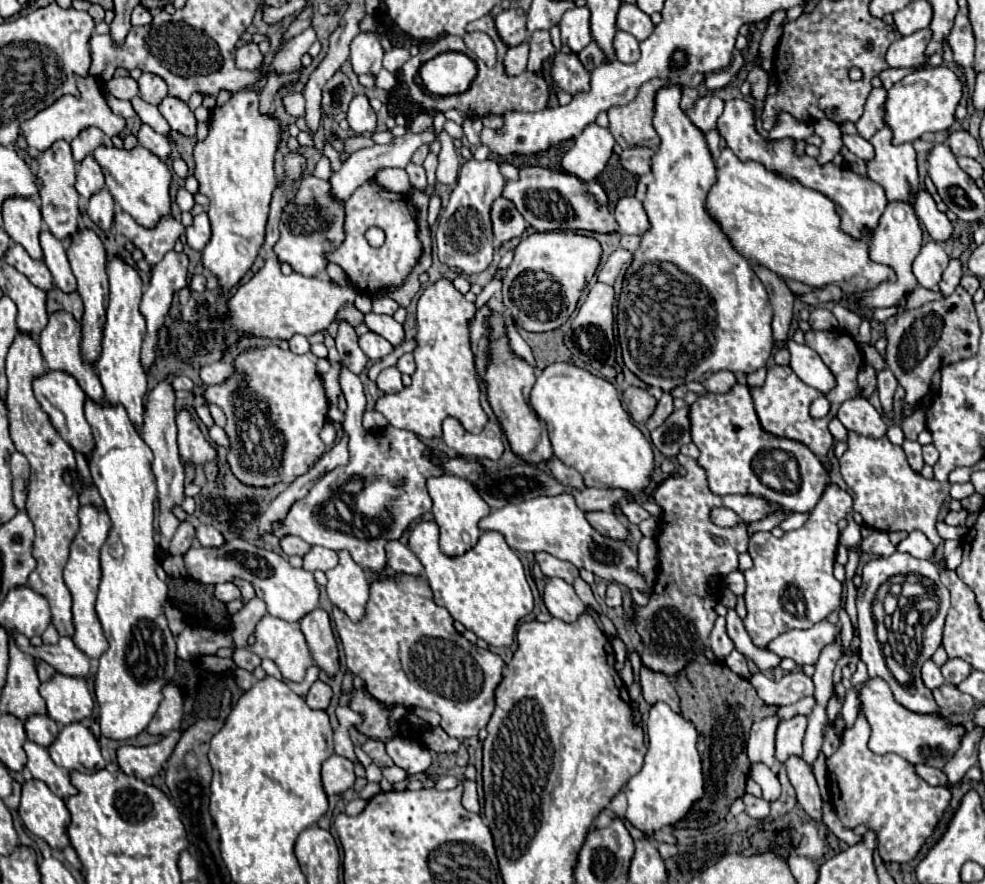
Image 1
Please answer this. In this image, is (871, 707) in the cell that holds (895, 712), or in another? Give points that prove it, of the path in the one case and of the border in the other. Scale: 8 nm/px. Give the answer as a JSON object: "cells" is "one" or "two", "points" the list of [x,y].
{"cells":"one","points":[[883,709]]}

